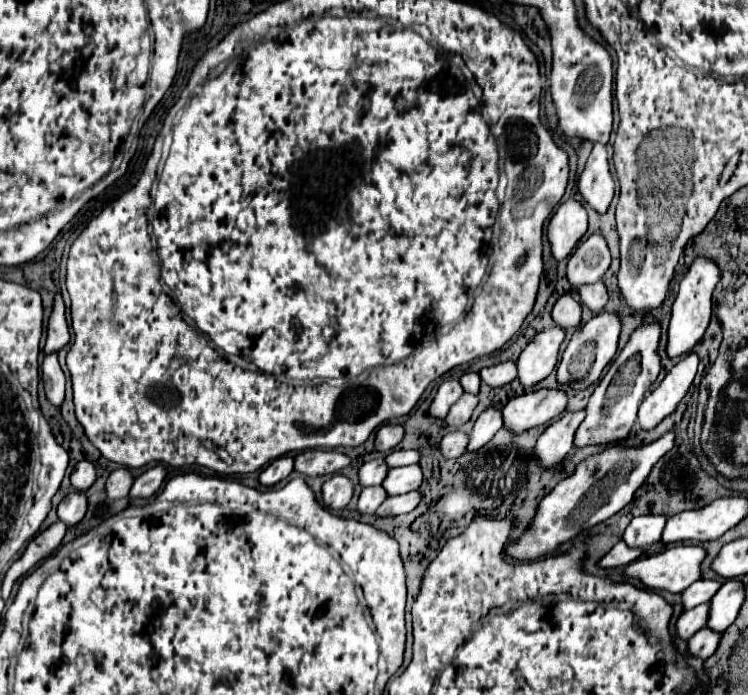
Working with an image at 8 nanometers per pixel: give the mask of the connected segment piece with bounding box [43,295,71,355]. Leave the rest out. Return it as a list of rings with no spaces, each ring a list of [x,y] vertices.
[[[61,295],[55,297],[55,305],[53,305],[53,313],[49,319],[49,327],[47,327],[47,343],[45,343],[45,355],[51,353],[59,353],[63,347],[67,347],[71,341],[69,335],[69,327],[65,321],[65,305]]]

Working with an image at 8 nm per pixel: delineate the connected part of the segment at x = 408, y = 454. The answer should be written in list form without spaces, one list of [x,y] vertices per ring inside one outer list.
[[[393,451],[385,457],[385,463],[389,467],[401,467],[401,465],[413,465],[417,463],[417,459],[419,459],[417,451]]]

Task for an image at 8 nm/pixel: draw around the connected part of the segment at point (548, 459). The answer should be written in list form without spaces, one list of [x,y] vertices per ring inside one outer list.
[[[585,411],[565,413],[559,421],[553,421],[537,439],[535,455],[541,469],[553,469],[573,447],[573,435],[579,427]]]

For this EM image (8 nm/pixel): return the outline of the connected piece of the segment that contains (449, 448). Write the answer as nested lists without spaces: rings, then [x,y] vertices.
[[[457,429],[457,431],[449,431],[449,433],[441,439],[439,453],[441,453],[445,459],[457,459],[459,455],[465,453],[467,441],[469,441],[469,435],[461,433],[459,429]]]

